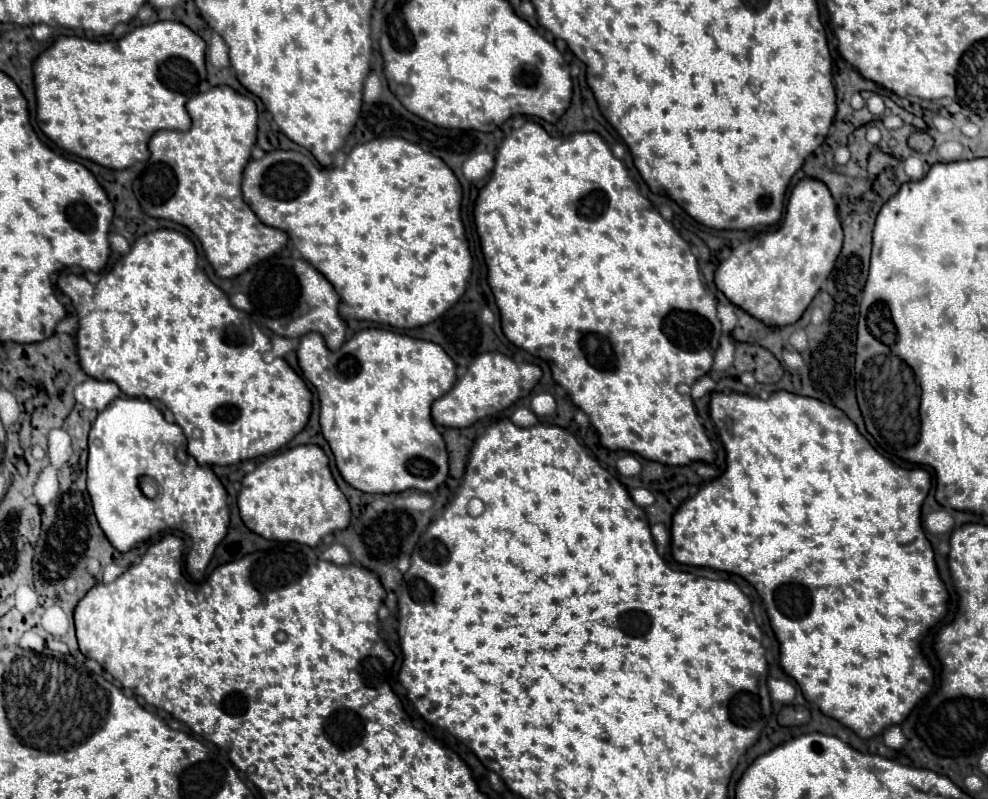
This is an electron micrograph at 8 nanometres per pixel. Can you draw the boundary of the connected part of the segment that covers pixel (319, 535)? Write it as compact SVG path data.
M302 444L288 448L280 454L268 456L262 464L258 464L254 472L242 478L238 508L244 524L262 538L280 542L300 542L306 546L318 546L326 534L332 534L334 530L344 530L350 522L350 504L330 472L328 456L316 444Z

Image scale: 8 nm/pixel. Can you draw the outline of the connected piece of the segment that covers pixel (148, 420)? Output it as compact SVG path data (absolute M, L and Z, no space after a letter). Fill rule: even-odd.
M118 396L102 412L98 412L96 422L92 424L92 430L90 430L88 494L92 498L94 514L98 518L100 528L104 530L110 544L120 552L128 552L138 542L148 540L148 536L154 536L154 534L170 530L170 528L180 528L192 542L190 552L186 556L186 570L194 580L202 580L216 546L226 536L230 512L228 512L228 504L226 504L226 490L224 490L222 482L218 480L218 476L212 472L212 468L198 466L198 464L192 466L192 464L178 460L176 454L184 444L186 444L186 436L184 436L182 428L176 422L166 422L164 414L154 404L150 404L144 398ZM144 474L152 476L162 486L162 492L154 500L146 498L138 488L138 478Z

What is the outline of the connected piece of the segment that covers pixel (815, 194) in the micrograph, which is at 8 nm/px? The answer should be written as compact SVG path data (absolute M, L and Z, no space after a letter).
M802 178L794 186L794 190L788 198L784 222L776 230L762 232L756 238L734 248L730 258L720 262L714 282L716 282L718 290L722 290L732 304L740 306L742 310L746 310L754 318L762 320L764 324L768 324L768 326L794 324L796 320L800 320L800 316L804 314L804 310L808 308L808 304L812 302L816 292L820 290L822 282L832 272L834 262L842 250L842 240L844 240L842 224L838 218L836 202L834 202L828 186L816 178Z

